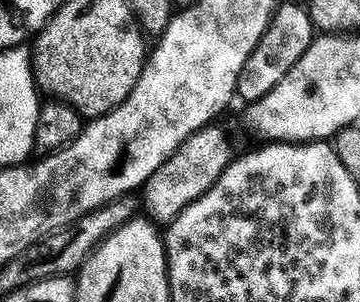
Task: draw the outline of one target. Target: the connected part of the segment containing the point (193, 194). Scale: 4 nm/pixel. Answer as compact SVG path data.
M208 126L193 134L193 138L189 138L189 142L185 142L185 146L169 162L165 162L165 166L161 166L153 178L147 180L145 212L152 221L170 222L177 219L186 208L209 194L209 190L217 187L222 180L237 154L226 130L219 127Z

